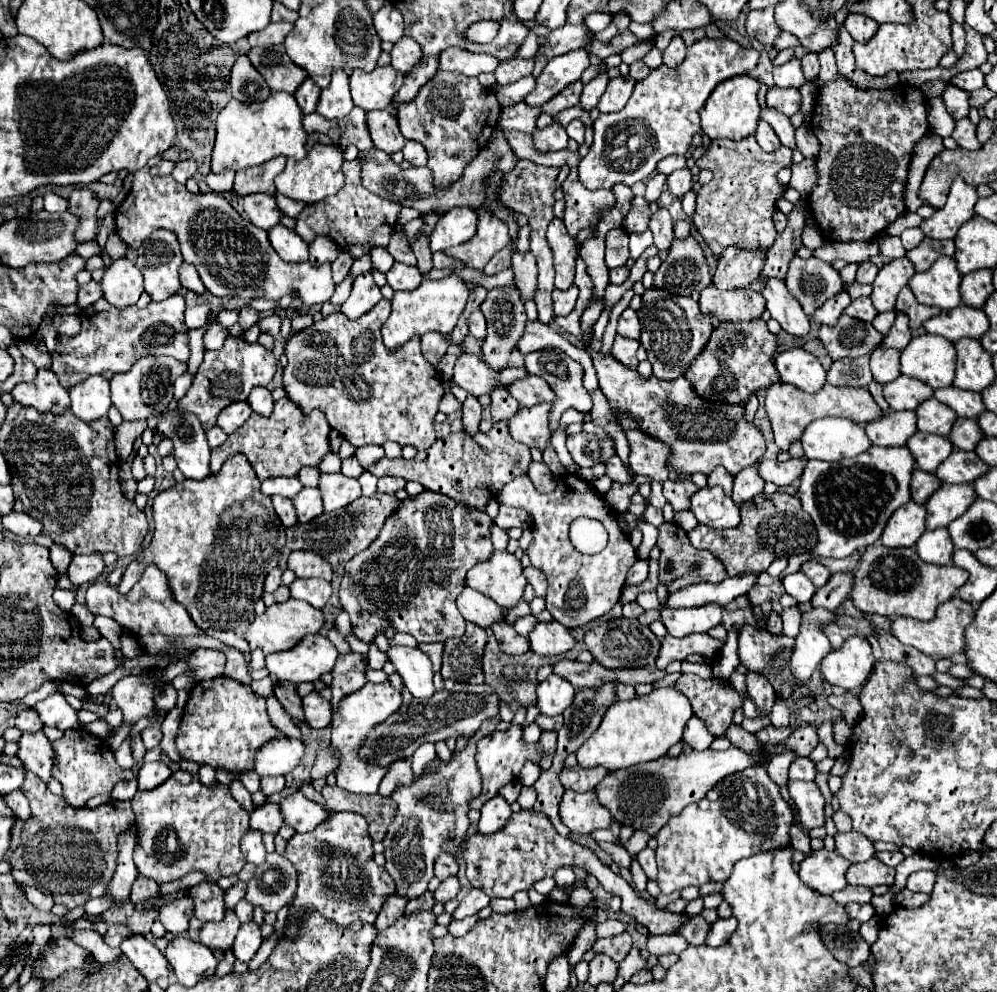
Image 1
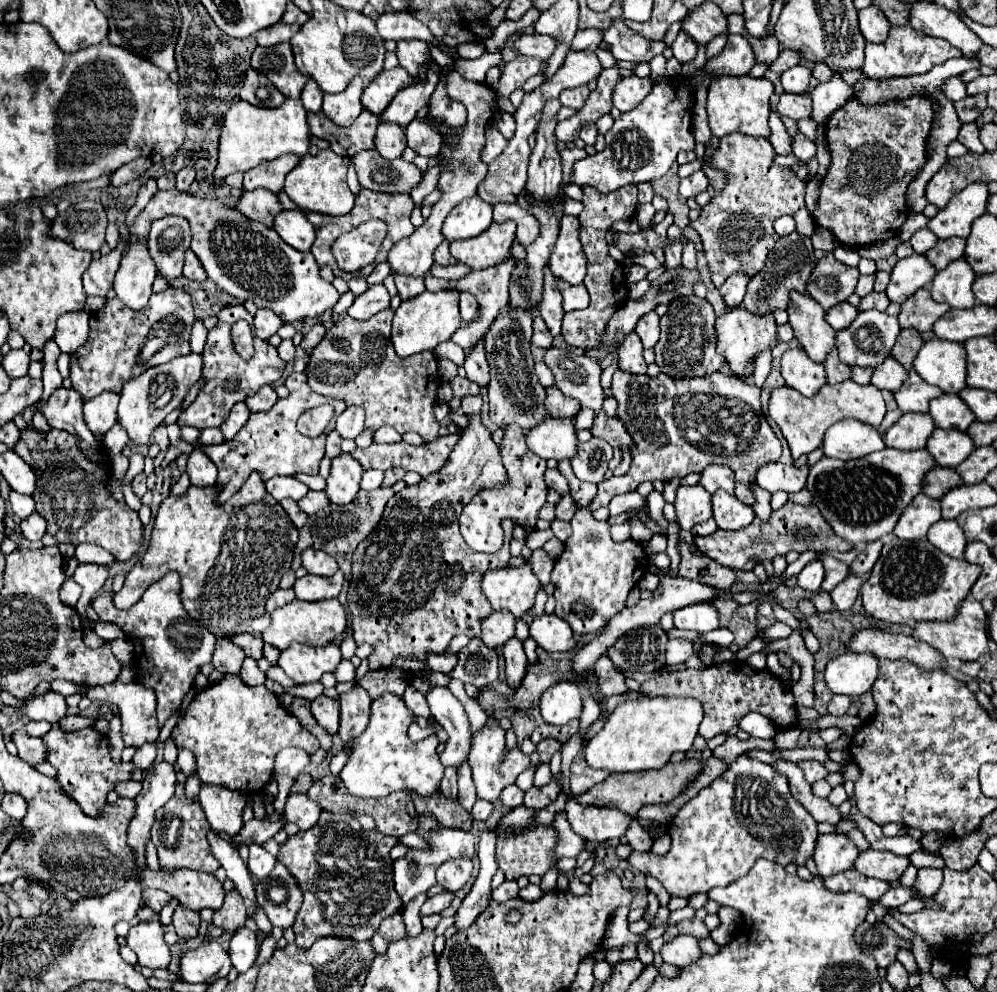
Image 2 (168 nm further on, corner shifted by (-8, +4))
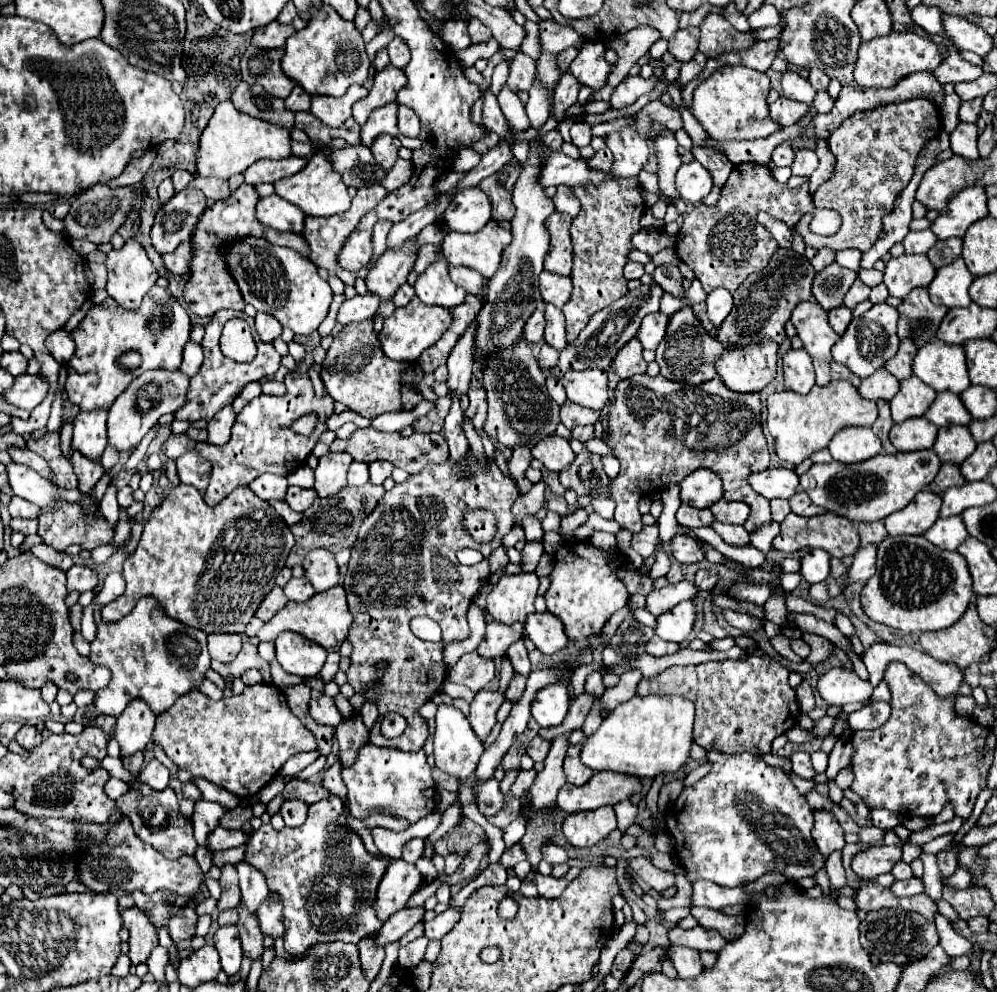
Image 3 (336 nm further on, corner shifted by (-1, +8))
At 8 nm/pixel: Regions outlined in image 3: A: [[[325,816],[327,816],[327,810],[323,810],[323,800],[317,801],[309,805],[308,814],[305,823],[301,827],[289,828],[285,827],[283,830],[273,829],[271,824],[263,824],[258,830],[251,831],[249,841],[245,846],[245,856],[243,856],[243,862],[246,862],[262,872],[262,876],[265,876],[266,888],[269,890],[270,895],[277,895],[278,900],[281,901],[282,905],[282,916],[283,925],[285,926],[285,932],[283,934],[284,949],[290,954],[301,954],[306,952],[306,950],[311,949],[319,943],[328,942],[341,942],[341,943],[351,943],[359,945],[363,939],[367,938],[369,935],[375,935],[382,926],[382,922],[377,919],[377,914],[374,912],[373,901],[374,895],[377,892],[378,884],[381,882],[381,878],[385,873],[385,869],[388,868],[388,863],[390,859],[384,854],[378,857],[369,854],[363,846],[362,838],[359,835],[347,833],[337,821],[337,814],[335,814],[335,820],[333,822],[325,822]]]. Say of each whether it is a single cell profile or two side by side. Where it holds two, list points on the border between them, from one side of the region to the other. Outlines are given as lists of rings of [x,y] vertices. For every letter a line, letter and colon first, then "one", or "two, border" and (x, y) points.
A: one

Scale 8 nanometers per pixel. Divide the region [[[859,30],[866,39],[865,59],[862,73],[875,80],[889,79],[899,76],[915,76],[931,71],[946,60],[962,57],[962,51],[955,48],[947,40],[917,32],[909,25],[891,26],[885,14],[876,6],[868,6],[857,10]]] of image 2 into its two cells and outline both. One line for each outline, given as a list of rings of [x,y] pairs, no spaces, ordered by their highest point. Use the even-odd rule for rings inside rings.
[[[876,6],[857,10],[859,30],[867,42],[883,43],[889,34],[890,22]]]
[[[909,25],[891,26],[886,41],[883,43],[866,41],[865,59],[861,70],[867,78],[875,80],[915,76],[931,71],[932,68],[943,64],[946,60],[961,58],[962,55],[962,51],[952,46],[947,40],[917,32]]]

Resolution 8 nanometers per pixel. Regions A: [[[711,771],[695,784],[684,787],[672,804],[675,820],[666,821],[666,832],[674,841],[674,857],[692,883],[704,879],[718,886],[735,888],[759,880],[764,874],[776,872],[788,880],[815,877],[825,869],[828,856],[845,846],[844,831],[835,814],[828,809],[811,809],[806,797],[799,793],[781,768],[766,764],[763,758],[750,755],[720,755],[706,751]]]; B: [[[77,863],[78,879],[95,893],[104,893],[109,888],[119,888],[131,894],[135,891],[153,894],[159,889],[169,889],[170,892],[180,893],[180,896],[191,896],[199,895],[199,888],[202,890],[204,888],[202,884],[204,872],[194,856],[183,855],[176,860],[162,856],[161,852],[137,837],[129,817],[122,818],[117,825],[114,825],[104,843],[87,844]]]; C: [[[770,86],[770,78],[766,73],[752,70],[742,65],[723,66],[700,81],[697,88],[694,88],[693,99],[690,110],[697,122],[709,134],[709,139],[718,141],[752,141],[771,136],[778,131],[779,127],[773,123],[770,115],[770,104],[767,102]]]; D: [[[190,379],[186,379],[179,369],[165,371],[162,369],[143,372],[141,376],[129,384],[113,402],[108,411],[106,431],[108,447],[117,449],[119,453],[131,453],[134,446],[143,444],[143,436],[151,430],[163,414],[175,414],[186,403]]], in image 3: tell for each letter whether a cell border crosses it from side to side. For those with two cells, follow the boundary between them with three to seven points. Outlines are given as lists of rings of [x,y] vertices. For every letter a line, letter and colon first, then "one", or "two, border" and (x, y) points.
A: two, border (814, 810), (812, 812), (813, 825), (811, 837), (816, 847), (827, 856)
B: one
C: one
D: one

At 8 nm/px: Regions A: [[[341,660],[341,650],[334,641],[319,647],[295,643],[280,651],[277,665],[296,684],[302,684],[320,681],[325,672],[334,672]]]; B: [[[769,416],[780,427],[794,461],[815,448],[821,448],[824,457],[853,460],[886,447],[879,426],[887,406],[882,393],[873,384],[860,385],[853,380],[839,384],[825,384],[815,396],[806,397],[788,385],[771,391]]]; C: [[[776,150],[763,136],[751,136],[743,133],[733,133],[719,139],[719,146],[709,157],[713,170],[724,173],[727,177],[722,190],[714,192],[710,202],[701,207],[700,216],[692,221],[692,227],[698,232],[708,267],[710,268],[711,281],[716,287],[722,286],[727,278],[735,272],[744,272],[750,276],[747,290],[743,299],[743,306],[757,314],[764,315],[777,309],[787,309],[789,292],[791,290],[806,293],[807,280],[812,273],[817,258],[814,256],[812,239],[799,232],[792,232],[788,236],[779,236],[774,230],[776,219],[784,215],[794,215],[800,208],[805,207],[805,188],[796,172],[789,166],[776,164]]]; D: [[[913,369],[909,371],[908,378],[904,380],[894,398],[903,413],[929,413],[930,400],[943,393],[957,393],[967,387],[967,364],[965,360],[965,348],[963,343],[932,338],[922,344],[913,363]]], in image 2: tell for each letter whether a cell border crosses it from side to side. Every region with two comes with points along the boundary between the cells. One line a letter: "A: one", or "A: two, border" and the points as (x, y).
A: one
B: two, border (878, 429), (859, 419), (851, 417), (839, 419), (823, 434), (821, 447)
C: two, border (780, 236), (769, 251), (763, 267), (750, 277)
D: two, border (912, 369), (927, 383), (936, 385), (943, 392)

